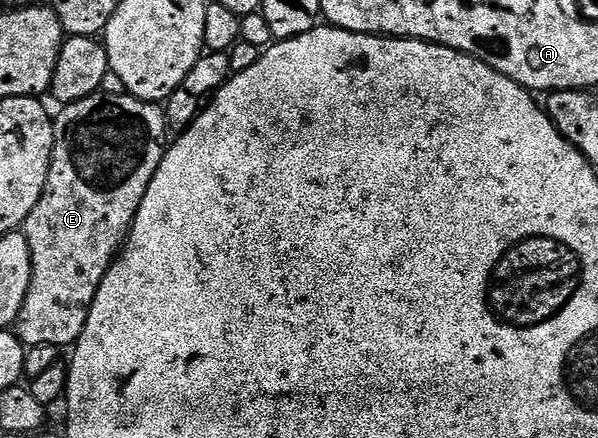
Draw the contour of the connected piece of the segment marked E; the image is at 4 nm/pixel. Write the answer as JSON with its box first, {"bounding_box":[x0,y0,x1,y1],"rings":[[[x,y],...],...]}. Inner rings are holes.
{"bounding_box":[16,92,168,347],"rings":[[[104,92],[93,93],[90,97],[85,97],[79,101],[72,101],[61,106],[62,114],[53,118],[54,123],[54,154],[50,160],[50,170],[44,191],[32,207],[24,226],[24,232],[30,244],[30,254],[32,255],[32,279],[28,287],[28,295],[24,299],[24,307],[20,309],[20,315],[16,322],[16,334],[27,347],[39,345],[40,343],[52,343],[59,347],[73,346],[80,339],[84,327],[88,323],[88,315],[92,311],[92,303],[96,299],[96,291],[100,291],[100,283],[104,275],[110,270],[110,266],[116,260],[116,254],[125,246],[127,237],[130,236],[130,229],[136,219],[136,211],[140,211],[140,203],[148,191],[148,183],[156,175],[160,163],[164,159],[168,148],[166,141],[166,131],[168,124],[166,114],[161,104],[152,101],[142,101],[138,97],[132,97],[129,93],[122,95],[106,94]]]}

